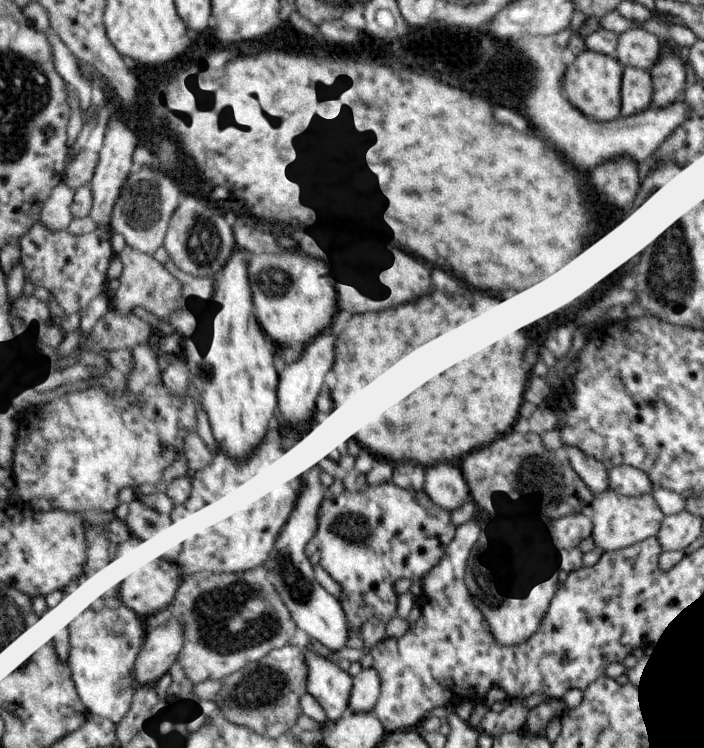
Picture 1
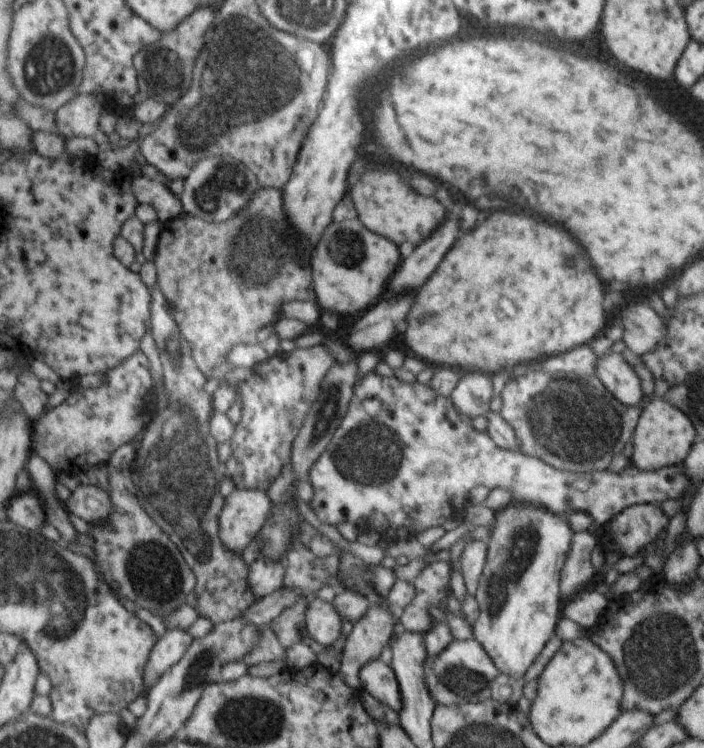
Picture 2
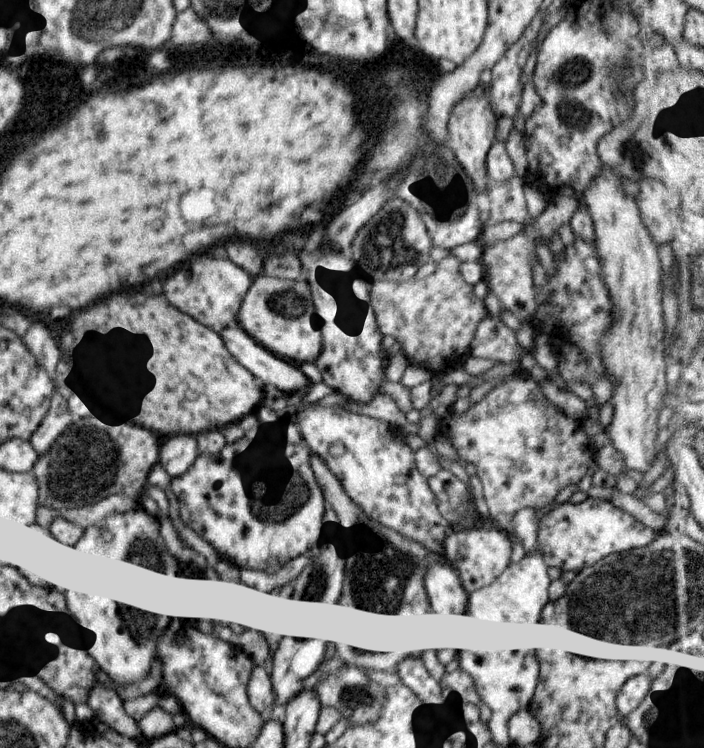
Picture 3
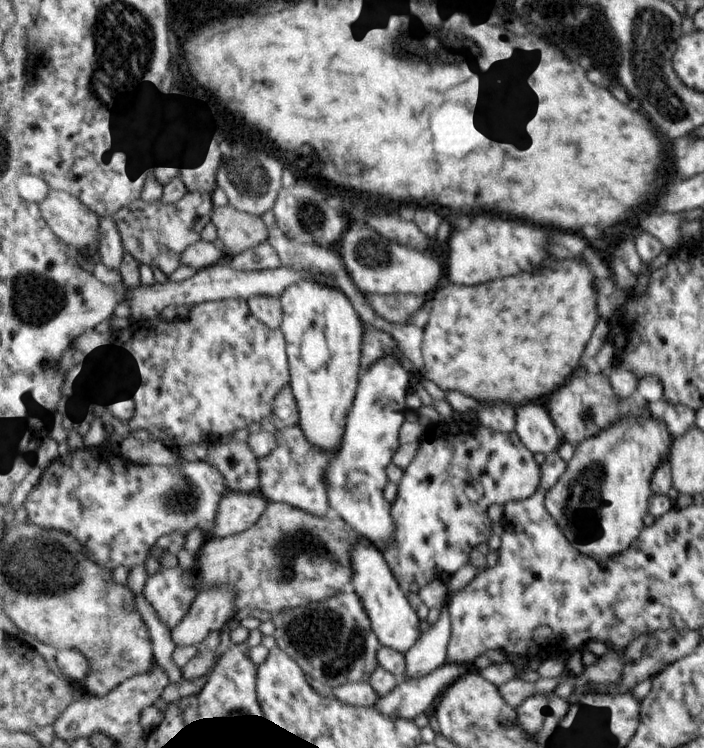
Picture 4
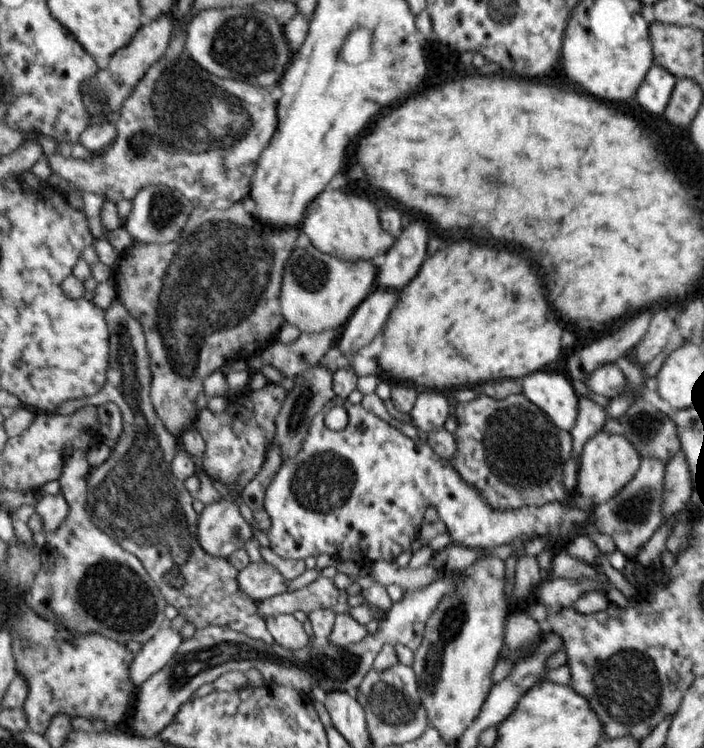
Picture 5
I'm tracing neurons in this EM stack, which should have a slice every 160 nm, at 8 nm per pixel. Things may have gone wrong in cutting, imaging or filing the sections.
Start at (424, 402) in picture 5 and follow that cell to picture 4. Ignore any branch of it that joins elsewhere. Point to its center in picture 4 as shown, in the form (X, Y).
(537, 428)

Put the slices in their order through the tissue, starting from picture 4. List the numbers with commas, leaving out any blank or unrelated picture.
4, 1, 3, 2, 5

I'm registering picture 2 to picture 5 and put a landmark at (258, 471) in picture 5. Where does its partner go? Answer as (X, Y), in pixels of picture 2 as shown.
(284, 432)

